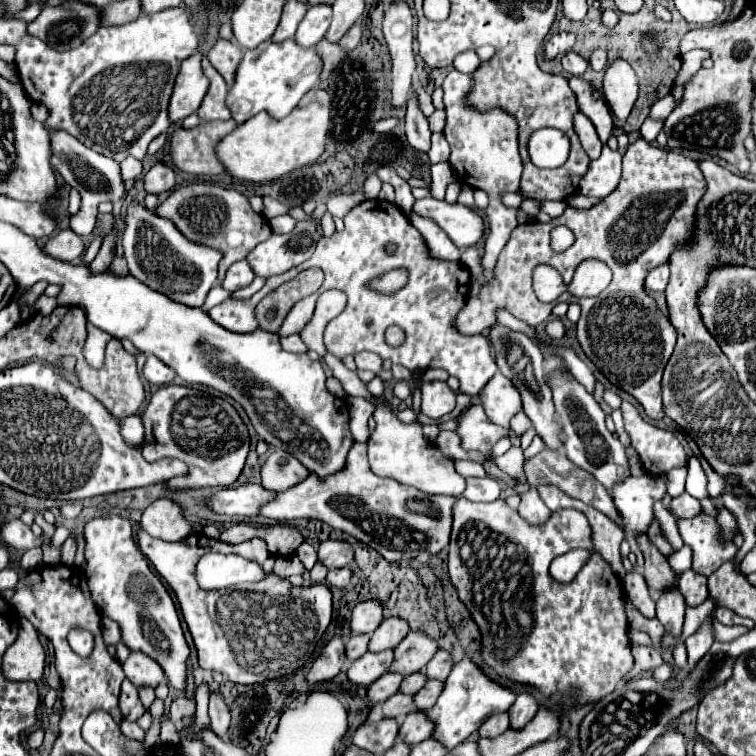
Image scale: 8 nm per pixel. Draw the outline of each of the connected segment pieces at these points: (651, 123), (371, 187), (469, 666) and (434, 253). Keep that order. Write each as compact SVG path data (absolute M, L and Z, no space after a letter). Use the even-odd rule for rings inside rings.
M647 118L647 120L643 122L643 126L641 126L641 136L643 136L647 142L653 142L655 136L659 134L661 126L663 126L663 122L655 122L655 120L649 120L649 118Z
M369 174L367 176L367 180L365 180L365 184L363 184L363 192L365 192L365 198L367 200L375 200L377 198L377 194L379 194L379 190L381 190L381 178L377 176L377 174Z
M465 656L457 666L453 666L447 684L437 698L435 706L427 710L427 718L433 722L433 736L437 742L441 742L447 750L453 750L457 744L465 742L473 732L479 730L479 726L493 714L507 712L511 704L515 702L515 694L509 688L503 688L489 680L473 662L469 656Z
M411 214L409 218L411 218L411 224L419 230L431 258L459 262L461 250L453 246L453 242L449 242L449 236L445 236L445 232L435 222L429 222L429 218L417 218L417 214Z

